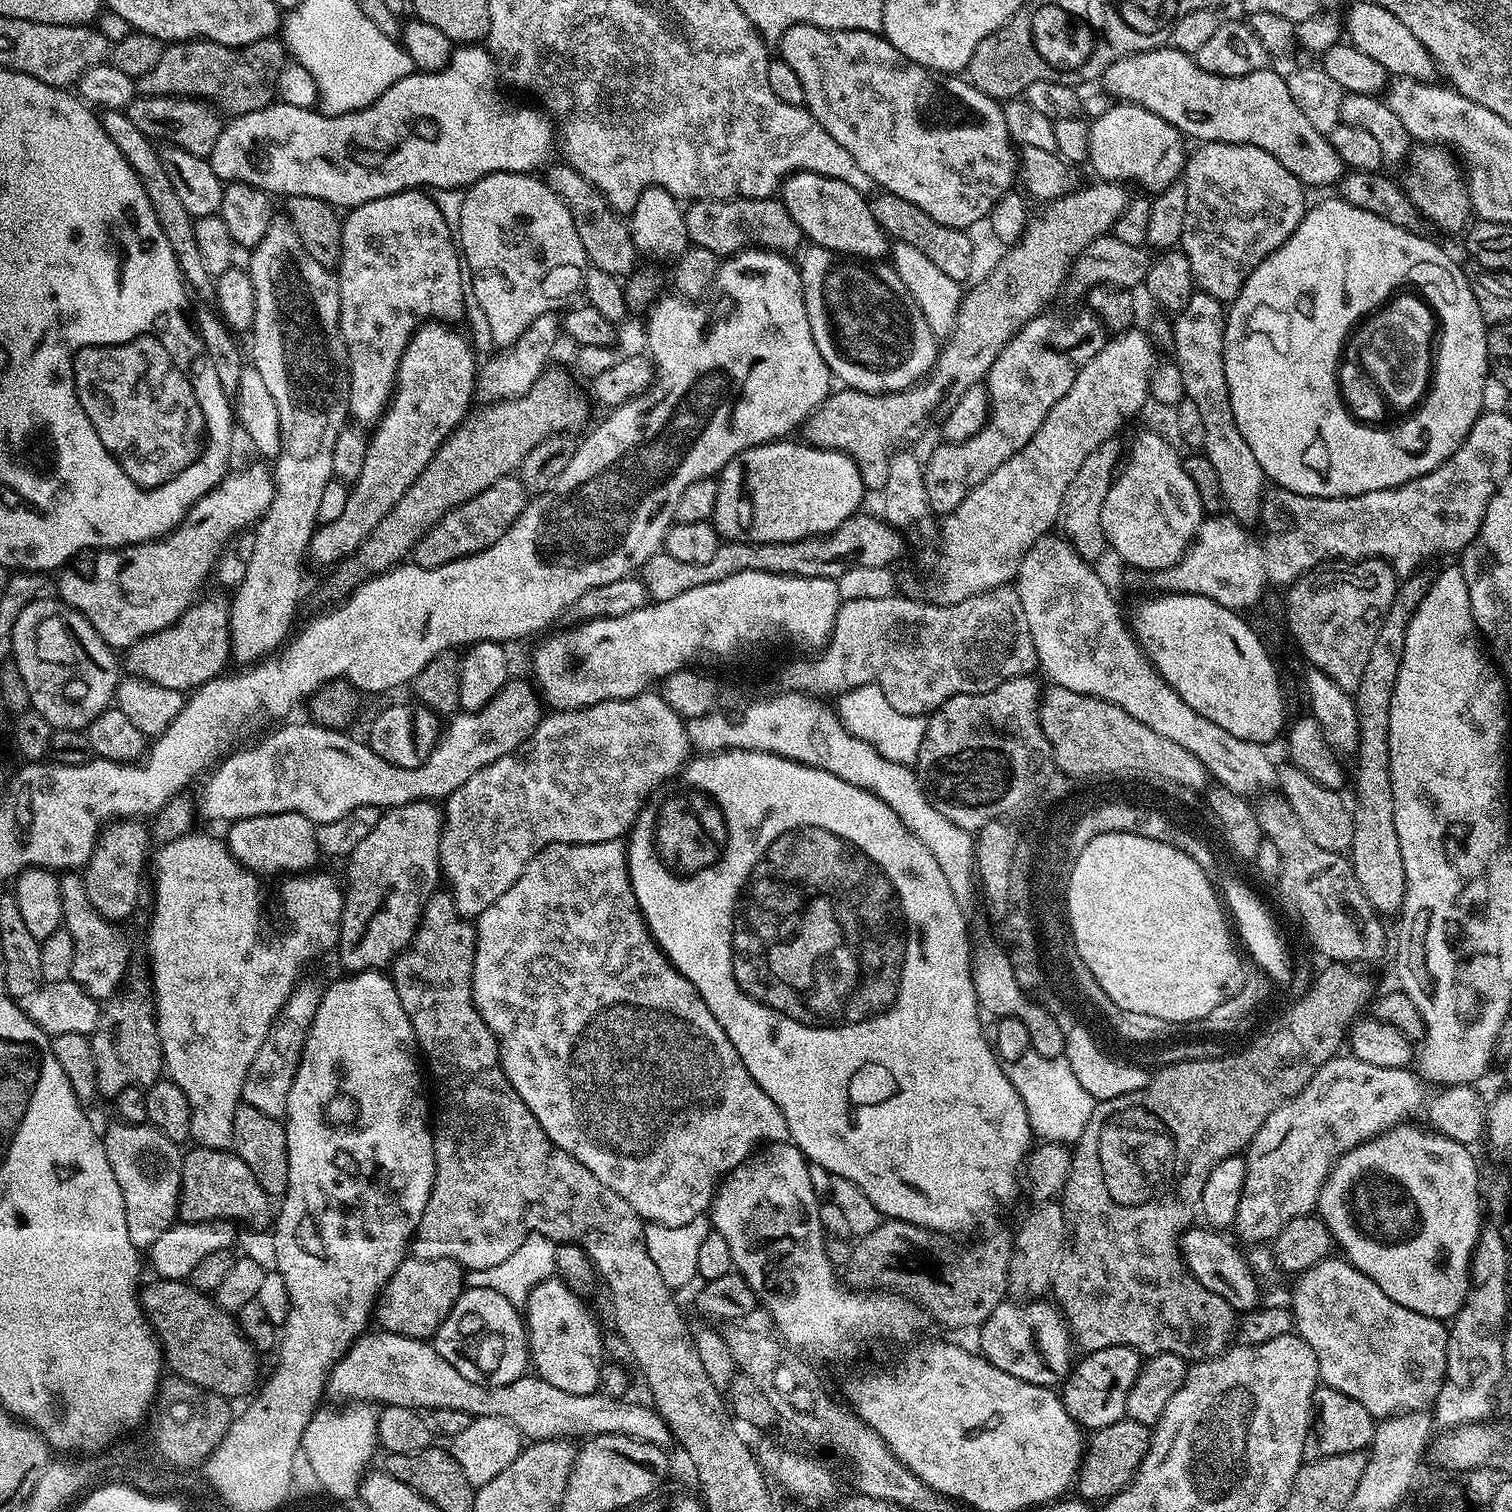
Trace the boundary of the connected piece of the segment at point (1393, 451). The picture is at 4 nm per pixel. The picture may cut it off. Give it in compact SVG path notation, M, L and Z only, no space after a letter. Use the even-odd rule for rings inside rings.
M1331 198L1321 204L1314 203L1307 209L1301 224L1284 245L1278 246L1256 269L1246 278L1241 292L1227 309L1224 318L1224 365L1226 366L1226 386L1230 390L1230 406L1234 410L1234 422L1238 422L1238 430L1242 430L1242 438L1246 438L1246 446L1258 458L1258 466L1262 466L1265 477L1275 487L1285 488L1294 494L1303 496L1321 496L1322 498L1338 498L1339 496L1361 496L1387 488L1397 488L1414 478L1422 478L1430 474L1446 458L1462 446L1466 434L1470 434L1470 426L1480 417L1486 408L1486 394L1468 392L1470 376L1490 374L1488 366L1488 330L1474 330L1485 324L1482 310L1478 310L1478 302L1470 290L1470 282L1464 277L1463 267L1455 264L1436 244L1431 244L1424 236L1415 236L1413 232L1402 230L1398 226L1390 226L1382 218L1374 214L1366 214L1366 210L1358 210L1358 206L1350 206L1345 200ZM1420 288L1432 290L1431 300L1442 317L1445 330L1445 345L1440 360L1434 360L1434 366L1428 370L1428 384L1436 380L1436 392L1432 392L1432 400L1428 400L1428 408L1412 420L1412 424L1404 424L1400 432L1372 432L1372 376L1378 376L1376 364L1370 366L1368 354L1374 352L1376 342L1384 342L1384 326L1374 318L1374 308L1390 304L1390 300L1404 300L1404 308L1412 308L1412 316L1418 316L1426 300L1420 300Z

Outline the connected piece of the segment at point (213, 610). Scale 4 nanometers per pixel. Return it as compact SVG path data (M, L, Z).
M212 596L209 600L197 599L175 624L158 630L127 648L127 671L131 675L141 676L149 684L166 686L181 694L191 693L206 682L215 680L227 669L224 667L230 664L232 654L229 607L229 601L220 596Z

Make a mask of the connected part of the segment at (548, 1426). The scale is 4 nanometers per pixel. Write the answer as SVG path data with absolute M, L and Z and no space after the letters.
M385 1330L372 1331L365 1331L363 1336L353 1340L348 1353L329 1372L326 1392L340 1400L336 1402L375 1402L380 1406L393 1404L417 1410L441 1408L462 1410L473 1418L506 1418L510 1426L520 1431L521 1437L532 1442L618 1434L633 1436L648 1444L668 1446L673 1443L674 1433L668 1421L647 1403L631 1404L631 1399L603 1394L566 1394L566 1390L550 1386L550 1382L535 1374L519 1376L514 1382L506 1382L506 1386L470 1382L470 1378L462 1378L427 1339L400 1336Z

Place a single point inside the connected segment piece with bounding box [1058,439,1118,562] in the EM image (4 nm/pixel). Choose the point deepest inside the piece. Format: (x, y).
(1080, 521)

